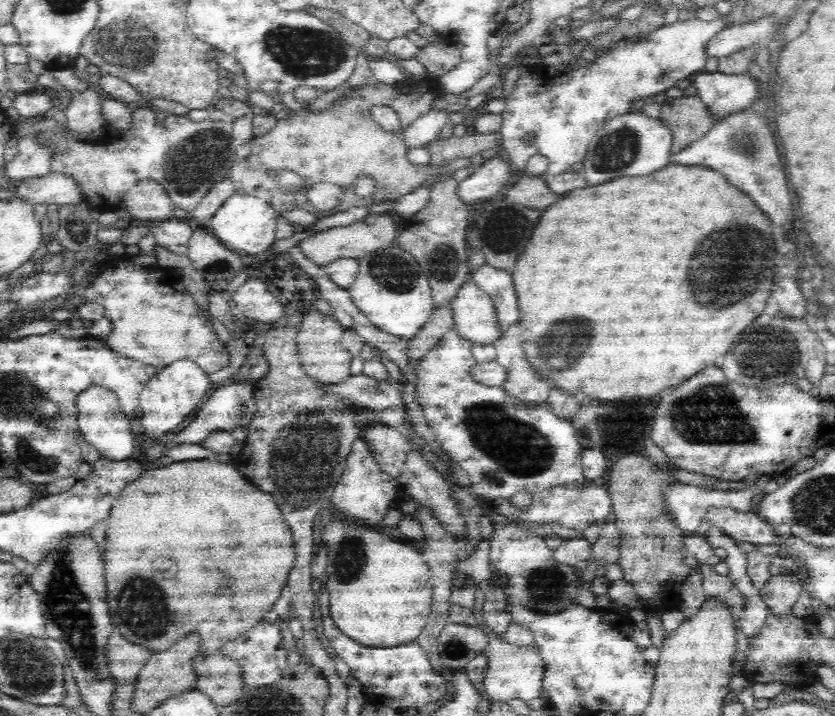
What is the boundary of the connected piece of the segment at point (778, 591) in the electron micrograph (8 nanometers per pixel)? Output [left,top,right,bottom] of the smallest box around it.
[761,573,803,618]

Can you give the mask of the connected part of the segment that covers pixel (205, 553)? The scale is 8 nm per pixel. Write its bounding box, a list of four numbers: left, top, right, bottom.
[104,459,294,654]

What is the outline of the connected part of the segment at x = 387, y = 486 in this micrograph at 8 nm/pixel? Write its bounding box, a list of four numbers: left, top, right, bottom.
[325,435,406,524]

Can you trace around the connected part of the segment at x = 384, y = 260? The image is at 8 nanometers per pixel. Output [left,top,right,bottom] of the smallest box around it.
[349,240,434,341]

